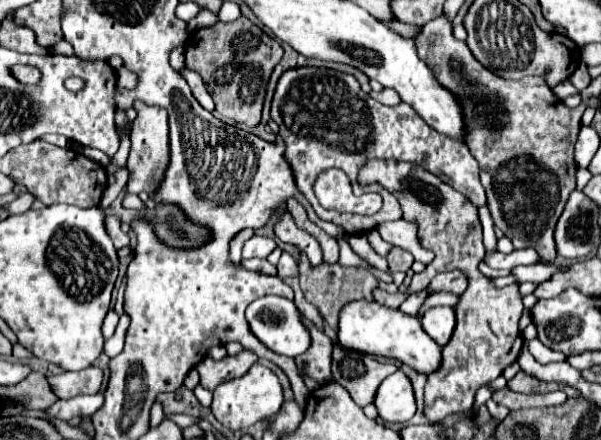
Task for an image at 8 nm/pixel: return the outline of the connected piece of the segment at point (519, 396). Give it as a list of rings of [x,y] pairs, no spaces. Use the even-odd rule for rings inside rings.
[[[508,387],[502,391],[496,391],[492,397],[498,405],[504,405],[512,411],[524,409],[524,407],[548,407],[548,405],[560,405],[566,401],[564,391],[552,391],[552,393],[542,393],[542,395],[524,395],[524,393],[514,393]]]

